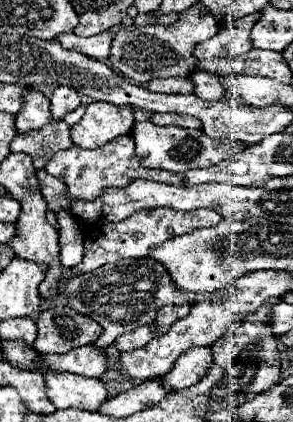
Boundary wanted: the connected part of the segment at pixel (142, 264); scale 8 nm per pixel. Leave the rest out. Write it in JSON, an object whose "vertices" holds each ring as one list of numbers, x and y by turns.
{"vertices":[[148,258,118,260,114,264,102,266,98,272,74,276,72,280,62,284,62,292,68,296,68,304,76,312,94,318,104,328,102,336,94,342,94,346,100,350,110,346,120,334,152,324,158,308,166,304,194,304,198,300,194,292,174,290,166,268,162,268,156,260]]}

